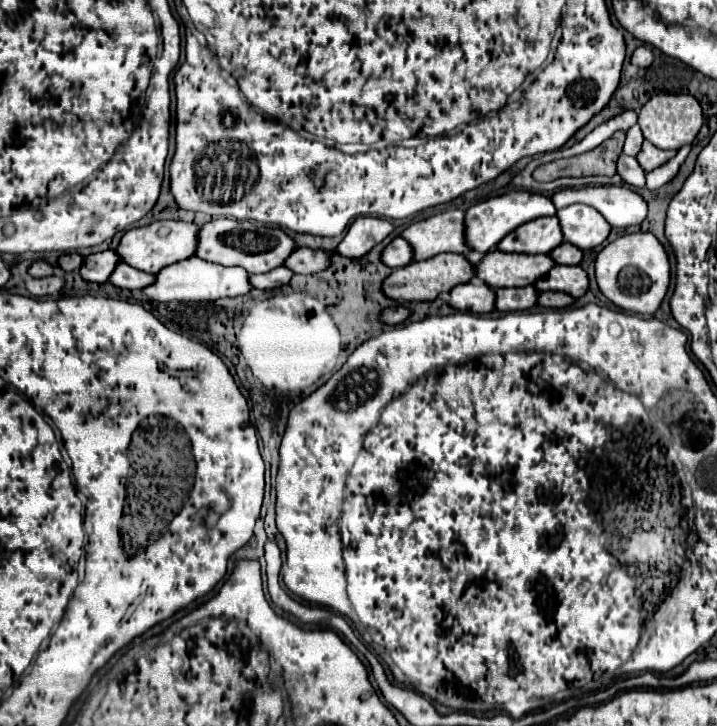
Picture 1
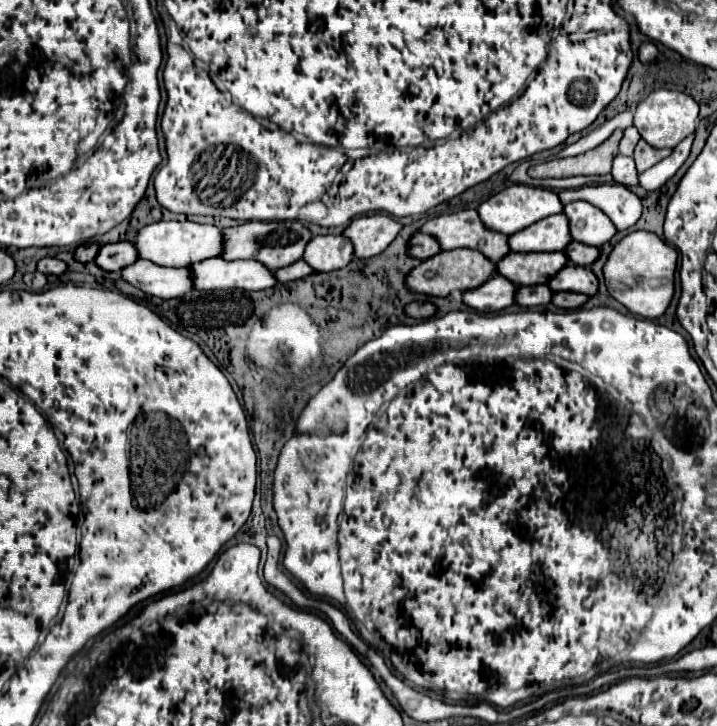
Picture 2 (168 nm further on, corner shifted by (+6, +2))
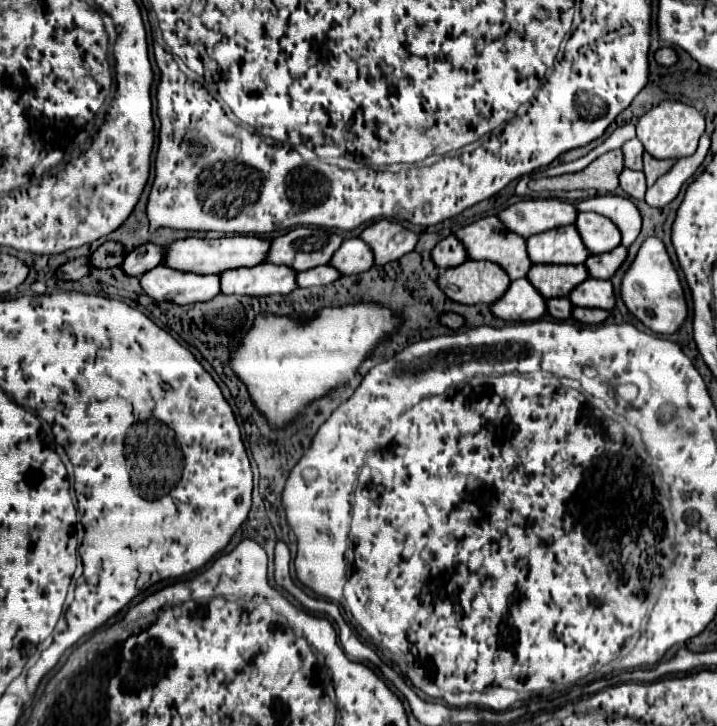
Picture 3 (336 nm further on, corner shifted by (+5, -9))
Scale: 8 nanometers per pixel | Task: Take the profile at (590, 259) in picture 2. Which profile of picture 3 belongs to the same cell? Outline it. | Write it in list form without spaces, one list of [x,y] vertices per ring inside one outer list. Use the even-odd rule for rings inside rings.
[[[615,247],[611,253],[589,255],[583,265],[587,267],[589,277],[609,279],[619,269],[619,265],[625,261],[625,257],[627,257],[627,249],[625,247]]]

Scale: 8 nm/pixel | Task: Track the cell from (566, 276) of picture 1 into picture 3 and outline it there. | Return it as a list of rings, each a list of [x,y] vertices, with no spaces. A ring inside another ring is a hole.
[[[585,279],[579,283],[567,299],[577,305],[577,307],[599,307],[611,311],[615,305],[615,295],[613,295],[613,285],[611,281],[601,281],[601,279]]]

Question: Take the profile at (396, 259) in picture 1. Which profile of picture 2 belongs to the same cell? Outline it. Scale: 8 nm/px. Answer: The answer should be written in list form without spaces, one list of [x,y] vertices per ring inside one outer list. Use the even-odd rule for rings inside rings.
[[[418,232],[418,234],[412,236],[410,242],[412,242],[410,244],[410,256],[416,258],[416,260],[428,260],[428,258],[436,256],[442,250],[438,240],[434,236],[430,236],[430,234]]]

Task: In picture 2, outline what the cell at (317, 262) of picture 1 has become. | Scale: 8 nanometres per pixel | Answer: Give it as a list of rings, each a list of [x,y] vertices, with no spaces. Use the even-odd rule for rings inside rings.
[[[316,236],[308,242],[304,260],[316,272],[332,272],[348,266],[354,258],[352,242],[346,236]]]

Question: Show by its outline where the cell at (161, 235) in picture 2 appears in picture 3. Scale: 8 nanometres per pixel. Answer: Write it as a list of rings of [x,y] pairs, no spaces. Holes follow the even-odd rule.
[[[235,235],[235,237],[221,237],[221,239],[187,237],[187,239],[175,239],[165,247],[163,265],[175,271],[191,271],[199,275],[209,275],[209,273],[221,273],[225,269],[259,265],[265,261],[265,251],[269,251],[269,241],[263,241],[251,235]]]

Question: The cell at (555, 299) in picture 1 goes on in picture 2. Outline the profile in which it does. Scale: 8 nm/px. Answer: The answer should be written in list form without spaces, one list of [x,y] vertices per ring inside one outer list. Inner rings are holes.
[[[556,292],[552,298],[552,304],[564,310],[574,310],[580,308],[582,304],[588,302],[588,296],[584,294],[576,294],[576,292]]]

